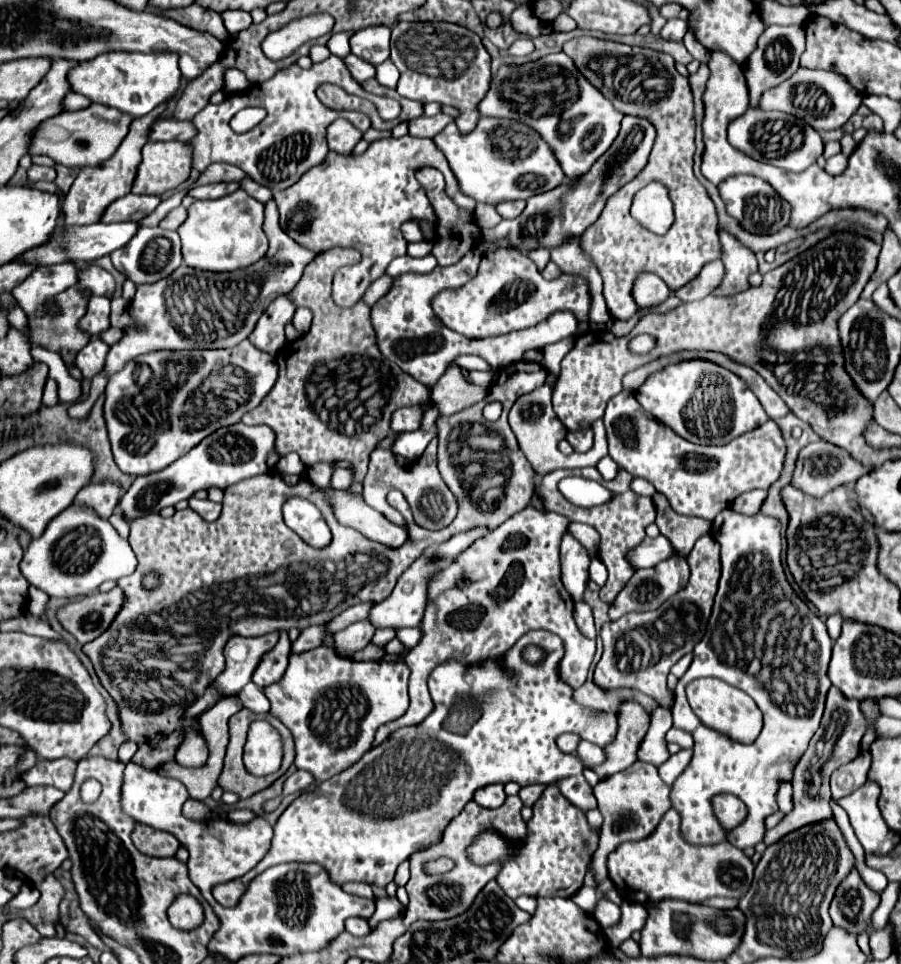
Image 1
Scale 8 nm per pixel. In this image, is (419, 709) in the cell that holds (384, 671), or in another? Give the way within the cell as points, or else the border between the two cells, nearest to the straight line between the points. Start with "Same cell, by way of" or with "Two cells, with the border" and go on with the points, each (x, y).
Two cells, with the border (373, 746), (379, 727), (402, 717), (409, 708), (408, 680), (410, 669), (403, 657)

